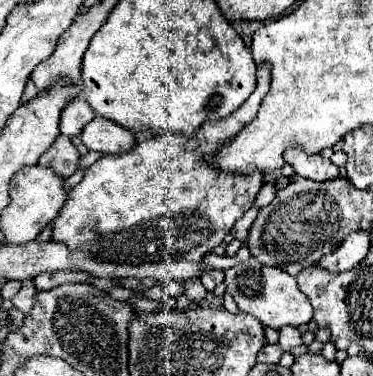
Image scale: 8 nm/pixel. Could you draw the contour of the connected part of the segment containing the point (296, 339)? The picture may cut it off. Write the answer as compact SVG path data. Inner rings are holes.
M285 326L285 328L279 330L279 346L281 346L285 352L289 352L291 348L295 348L295 346L299 346L299 344L301 344L301 334L297 332L297 328Z

